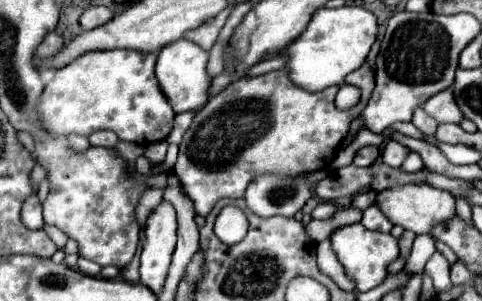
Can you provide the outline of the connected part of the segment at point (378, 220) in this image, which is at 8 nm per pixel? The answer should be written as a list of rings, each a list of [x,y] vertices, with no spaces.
[[[370,206],[370,208],[364,210],[362,224],[364,224],[368,230],[378,230],[378,232],[390,232],[390,230],[392,230],[390,220],[388,220],[376,206]]]

